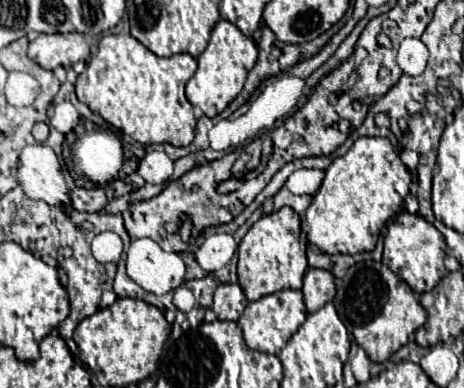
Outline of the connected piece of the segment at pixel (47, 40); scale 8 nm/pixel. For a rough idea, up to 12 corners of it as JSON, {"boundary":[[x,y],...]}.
{"boundary":[[40,33],[28,57],[44,69],[88,59],[82,33]]}

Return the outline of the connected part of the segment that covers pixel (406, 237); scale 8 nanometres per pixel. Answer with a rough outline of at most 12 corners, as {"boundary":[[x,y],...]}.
{"boundary":[[402,211],[388,223],[384,263],[430,291],[448,273],[442,233]]}

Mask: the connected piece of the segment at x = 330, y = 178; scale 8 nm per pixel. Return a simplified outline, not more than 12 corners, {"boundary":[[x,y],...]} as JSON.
{"boundary":[[360,137],[306,211],[328,255],[372,251],[409,192],[386,137]]}

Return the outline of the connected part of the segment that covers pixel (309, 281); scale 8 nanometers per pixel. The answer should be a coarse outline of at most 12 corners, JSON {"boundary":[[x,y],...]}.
{"boundary":[[324,269],[304,275],[308,313],[334,299],[334,275]]}

